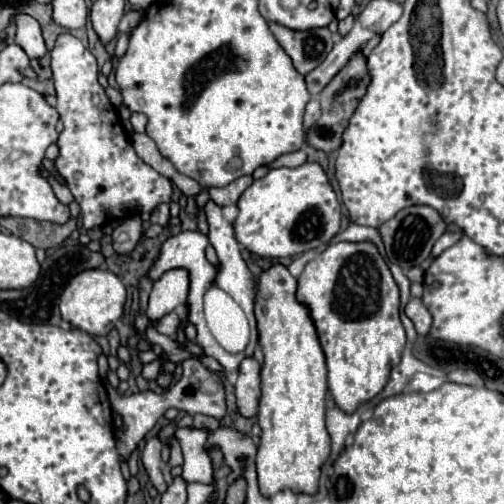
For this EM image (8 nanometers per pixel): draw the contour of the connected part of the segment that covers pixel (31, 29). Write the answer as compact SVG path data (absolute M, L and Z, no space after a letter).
M17 17L17 35L15 35L15 43L31 57L31 59L41 59L47 49L43 43L43 35L41 35L41 27L37 25L37 21L33 21L33 17Z

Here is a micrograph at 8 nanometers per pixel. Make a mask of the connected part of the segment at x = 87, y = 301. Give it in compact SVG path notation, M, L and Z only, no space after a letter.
M89 269L73 277L73 281L65 287L61 295L61 315L73 327L89 335L107 335L123 315L125 301L127 301L127 291L117 275L105 269Z

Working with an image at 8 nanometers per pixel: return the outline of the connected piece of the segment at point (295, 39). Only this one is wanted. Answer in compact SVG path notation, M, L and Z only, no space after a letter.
M269 23L269 29L275 35L277 43L283 47L283 51L291 57L293 67L303 75L313 71L333 47L333 37L327 27L293 31L293 29L285 29L283 25Z

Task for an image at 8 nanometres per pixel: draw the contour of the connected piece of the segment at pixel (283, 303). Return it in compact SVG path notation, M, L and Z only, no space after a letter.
M273 265L269 271L261 273L257 281L255 317L263 347L263 393L259 399L257 421L263 433L255 467L263 497L273 497L283 489L315 495L319 489L321 467L331 453L329 433L325 429L325 357L321 353L309 309L297 303L295 291L297 281L283 265Z

